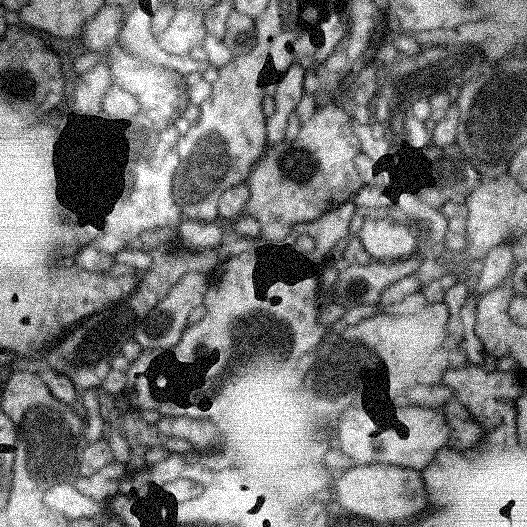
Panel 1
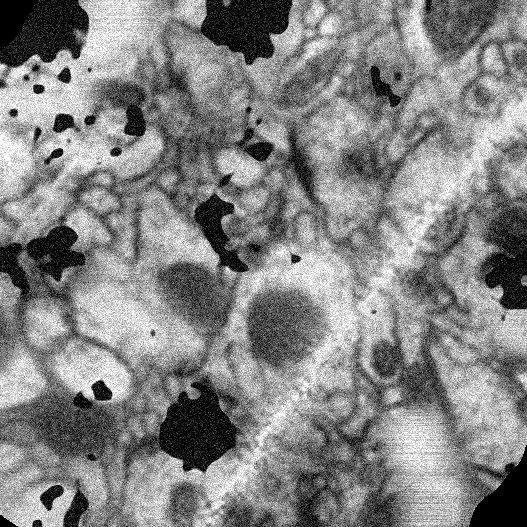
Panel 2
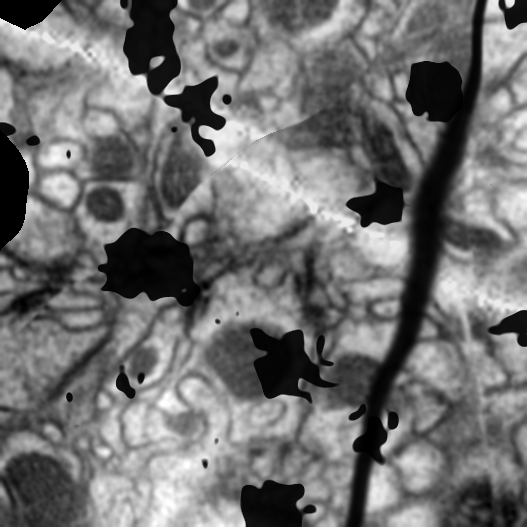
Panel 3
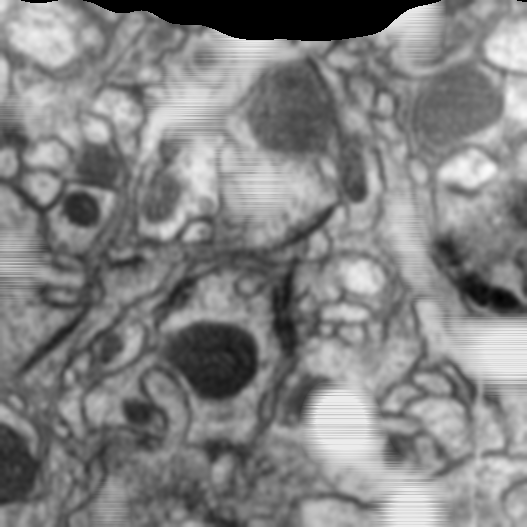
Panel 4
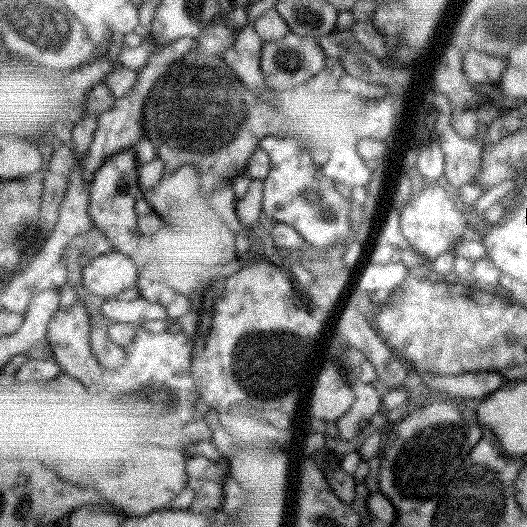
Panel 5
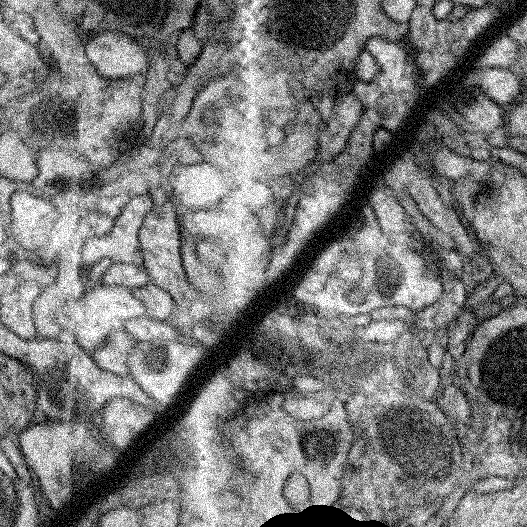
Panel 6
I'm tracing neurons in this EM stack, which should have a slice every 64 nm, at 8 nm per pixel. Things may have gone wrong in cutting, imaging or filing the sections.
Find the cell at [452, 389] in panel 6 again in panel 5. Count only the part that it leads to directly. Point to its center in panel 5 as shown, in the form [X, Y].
[378, 504]

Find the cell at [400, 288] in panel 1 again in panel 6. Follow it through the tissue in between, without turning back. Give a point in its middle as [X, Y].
[211, 255]

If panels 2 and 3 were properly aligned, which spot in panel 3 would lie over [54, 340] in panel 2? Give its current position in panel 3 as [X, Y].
[399, 476]

